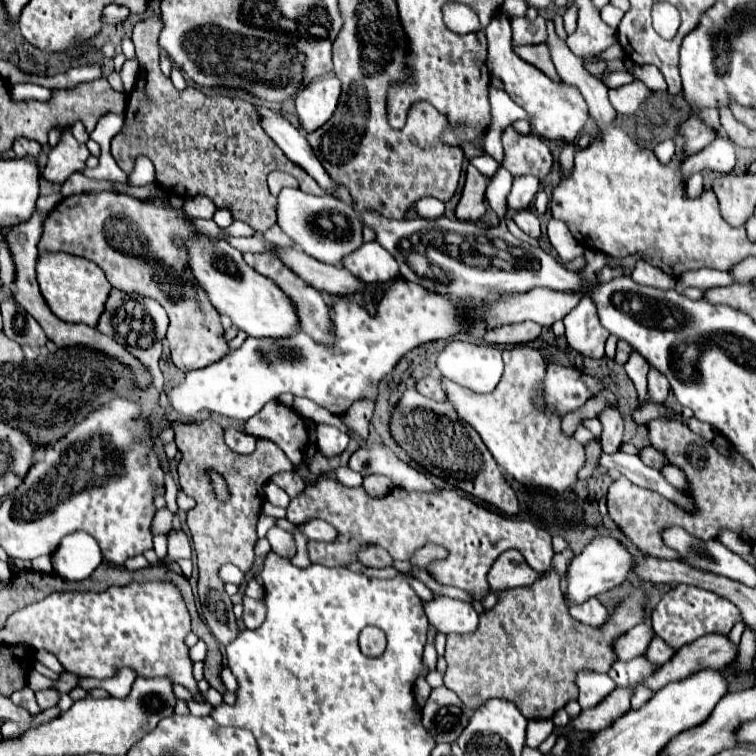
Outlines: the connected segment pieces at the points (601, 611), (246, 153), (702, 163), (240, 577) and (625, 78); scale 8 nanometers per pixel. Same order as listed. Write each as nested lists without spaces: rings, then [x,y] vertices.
[[[589,599],[589,601],[585,601],[585,603],[579,605],[579,607],[571,607],[569,613],[571,613],[577,621],[581,621],[581,623],[585,623],[585,625],[591,625],[591,627],[601,627],[601,625],[605,625],[605,623],[607,623],[607,617],[609,617],[607,609],[605,609],[597,599]]]
[[[151,17],[145,21],[139,21],[133,27],[133,43],[135,51],[139,57],[139,79],[129,93],[127,99],[127,109],[125,109],[125,127],[119,135],[113,137],[111,141],[111,155],[115,157],[117,165],[129,173],[135,165],[135,159],[139,155],[145,155],[153,161],[155,165],[155,181],[157,185],[169,193],[169,195],[179,195],[179,197],[195,197],[195,195],[205,195],[209,197],[217,207],[229,209],[233,219],[239,219],[247,225],[251,225],[257,233],[265,233],[271,225],[275,225],[275,197],[267,189],[267,173],[269,171],[285,171],[293,175],[301,191],[311,193],[311,195],[325,195],[325,191],[315,183],[313,177],[307,177],[299,165],[293,161],[287,161],[285,153],[275,147],[275,141],[263,133],[263,127],[259,125],[259,113],[255,113],[255,107],[251,103],[233,103],[233,99],[227,99],[223,103],[215,103],[215,95],[207,95],[199,89],[187,87],[185,91],[177,91],[171,81],[161,73],[159,67],[159,33],[163,29],[161,17]]]
[[[715,139],[701,153],[687,157],[679,171],[683,173],[683,181],[687,181],[693,173],[699,173],[703,169],[727,173],[733,169],[733,165],[735,165],[735,145],[727,139]]]
[[[226,564],[220,568],[219,576],[224,583],[240,585],[245,582],[244,573],[235,565]]]
[[[625,70],[614,71],[609,73],[606,77],[602,77],[601,80],[608,89],[616,89],[617,87],[632,83],[633,75],[629,75]]]

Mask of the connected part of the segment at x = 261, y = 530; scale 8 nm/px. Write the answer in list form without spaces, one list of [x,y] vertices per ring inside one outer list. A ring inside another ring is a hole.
[[[260,515],[257,526],[256,526],[256,532],[258,538],[264,538],[271,527],[273,527],[276,523],[276,519],[271,516],[267,515]]]

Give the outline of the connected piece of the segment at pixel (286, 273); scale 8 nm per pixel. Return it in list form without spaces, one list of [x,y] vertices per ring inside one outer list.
[[[243,253],[247,265],[251,265],[255,271],[263,273],[265,277],[271,277],[279,289],[283,289],[283,293],[287,293],[287,297],[291,297],[291,303],[295,305],[295,311],[299,313],[299,325],[301,329],[311,335],[317,343],[325,343],[325,345],[333,345],[335,339],[333,339],[333,323],[329,319],[329,311],[327,311],[327,305],[321,297],[321,293],[317,289],[313,289],[311,285],[307,285],[301,277],[297,277],[291,269],[287,269],[277,257],[269,255],[269,253]]]

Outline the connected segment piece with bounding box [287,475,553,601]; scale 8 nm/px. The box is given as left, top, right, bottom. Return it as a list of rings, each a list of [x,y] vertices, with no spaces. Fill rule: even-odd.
[[[321,475],[307,483],[303,493],[289,501],[287,519],[291,523],[323,519],[337,529],[337,539],[331,543],[307,543],[311,563],[327,567],[345,567],[355,563],[363,545],[383,547],[393,555],[393,559],[411,559],[415,551],[427,543],[443,545],[449,551],[449,559],[433,561],[431,567],[427,567],[429,575],[443,585],[459,585],[459,589],[475,593],[477,601],[487,595],[489,585],[485,575],[503,551],[513,547],[523,553],[527,565],[535,571],[549,569],[553,557],[551,535],[545,529],[539,529],[539,525],[533,525],[527,519],[505,517],[481,503],[475,503],[471,497],[457,493],[455,489],[413,493],[395,487],[389,495],[375,499],[369,497],[363,487],[347,487],[333,477]],[[505,531],[513,531],[513,541]]]

